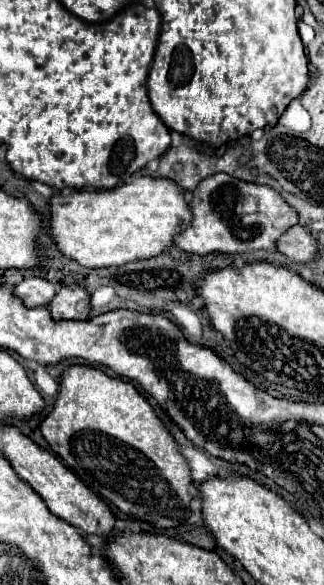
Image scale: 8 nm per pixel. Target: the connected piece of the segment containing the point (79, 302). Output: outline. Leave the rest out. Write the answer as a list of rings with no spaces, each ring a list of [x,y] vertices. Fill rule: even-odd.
[[[62,287],[48,305],[54,321],[86,319],[90,311],[90,295],[82,287]]]

